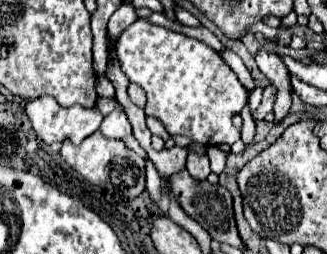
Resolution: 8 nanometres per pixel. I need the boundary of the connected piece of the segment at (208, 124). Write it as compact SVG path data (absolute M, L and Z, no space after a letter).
M138 19L122 33L116 51L130 83L140 85L148 95L146 115L158 117L170 135L186 135L200 145L232 145L240 139L232 117L244 109L248 93L214 49Z

